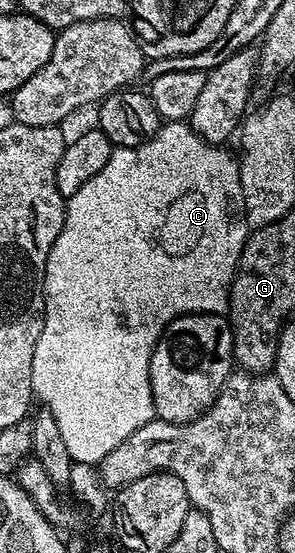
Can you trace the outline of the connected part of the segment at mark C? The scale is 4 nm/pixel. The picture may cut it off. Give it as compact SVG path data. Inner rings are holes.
M168 121L160 124L155 136L137 147L112 148L109 163L77 191L77 195L66 198L67 214L61 227L61 235L53 243L49 251L49 259L45 267L43 280L43 302L45 303L45 319L41 327L41 339L37 339L37 351L33 351L33 379L31 392L38 404L51 412L57 419L57 428L61 430L61 440L68 449L72 462L76 466L98 466L99 462L109 455L109 451L117 451L133 431L145 427L145 423L156 420L153 407L153 391L149 379L149 363L159 342L163 328L174 317L184 313L214 313L223 315L228 312L231 303L231 284L235 272L239 270L241 251L247 242L249 226L245 215L245 195L241 191L241 175L238 160L231 158L230 148L211 145L201 139L191 129L187 121Z

